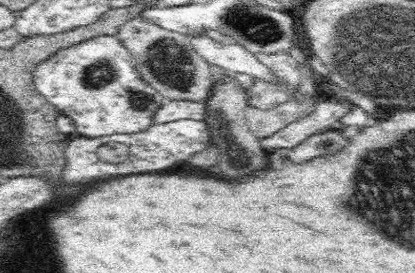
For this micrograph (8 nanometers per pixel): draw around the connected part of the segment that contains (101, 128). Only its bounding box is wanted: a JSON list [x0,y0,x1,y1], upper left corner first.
[30,35,163,138]

